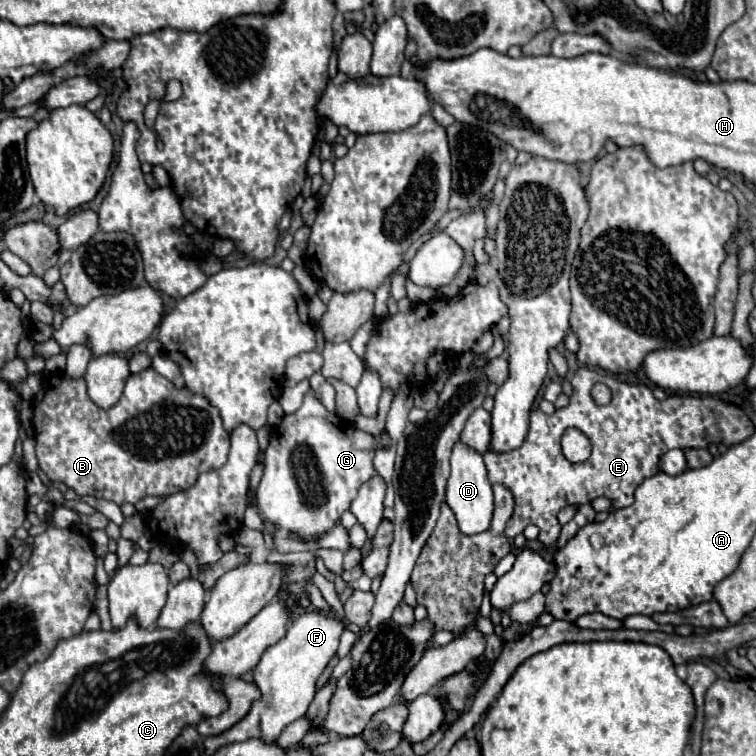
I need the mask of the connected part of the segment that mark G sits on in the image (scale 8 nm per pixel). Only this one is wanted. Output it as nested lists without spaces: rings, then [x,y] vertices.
[[[308,390],[302,406],[294,414],[284,416],[284,420],[270,434],[270,444],[264,454],[264,474],[256,488],[258,514],[266,522],[272,522],[276,528],[288,530],[298,538],[314,538],[328,532],[348,510],[352,498],[356,496],[356,490],[370,478],[378,476],[372,460],[376,450],[386,446],[390,446],[388,432],[382,432],[378,438],[374,438],[372,434],[358,430],[340,416],[328,412],[314,396],[314,392]]]

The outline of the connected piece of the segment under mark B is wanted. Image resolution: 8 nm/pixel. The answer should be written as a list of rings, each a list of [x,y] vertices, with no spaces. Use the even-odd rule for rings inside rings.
[[[152,368],[130,376],[122,398],[110,410],[100,410],[88,398],[84,378],[72,380],[64,374],[52,374],[42,382],[40,392],[34,396],[32,410],[40,470],[46,472],[52,482],[64,482],[78,496],[104,498],[116,504],[136,504],[146,496],[164,496],[184,490],[196,482],[200,472],[216,470],[228,460],[230,438],[220,422],[218,410],[208,406],[206,398],[188,394],[188,390],[174,386]]]

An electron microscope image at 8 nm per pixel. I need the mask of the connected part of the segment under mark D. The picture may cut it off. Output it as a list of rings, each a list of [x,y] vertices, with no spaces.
[[[458,442],[452,450],[450,466],[452,466],[452,474],[448,478],[446,502],[458,520],[460,532],[466,536],[486,532],[490,528],[490,520],[492,520],[492,512],[494,512],[494,496],[492,496],[492,484],[486,474],[484,458],[480,454],[476,454],[476,450],[468,450],[468,446]]]

